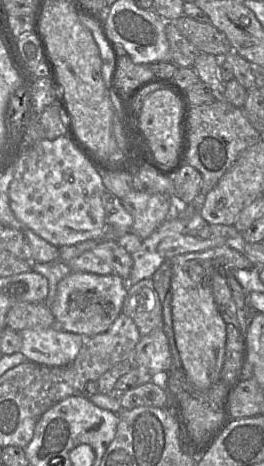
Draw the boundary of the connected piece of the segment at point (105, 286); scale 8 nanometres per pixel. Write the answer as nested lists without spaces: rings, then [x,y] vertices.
[[[68,272],[58,283],[55,301],[50,309],[56,326],[61,330],[86,338],[107,331],[120,313],[128,286],[119,275],[97,275],[86,272]]]

